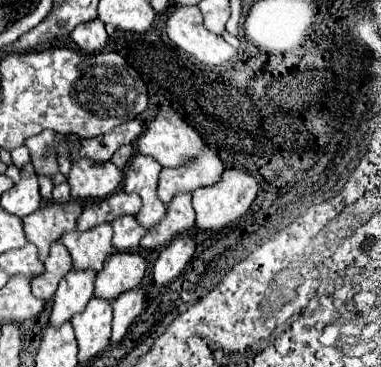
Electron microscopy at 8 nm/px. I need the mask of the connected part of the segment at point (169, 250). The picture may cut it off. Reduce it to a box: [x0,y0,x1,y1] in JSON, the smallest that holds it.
[153,235,195,285]

